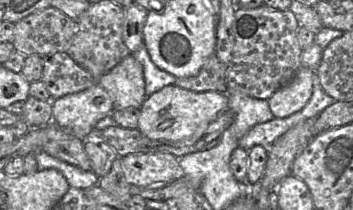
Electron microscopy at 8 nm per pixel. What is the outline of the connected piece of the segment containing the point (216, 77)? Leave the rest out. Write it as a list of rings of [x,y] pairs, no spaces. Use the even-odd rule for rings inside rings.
[[[212,54],[202,66],[197,75],[187,78],[177,78],[174,84],[194,92],[227,91],[227,65],[223,64],[216,54]]]

